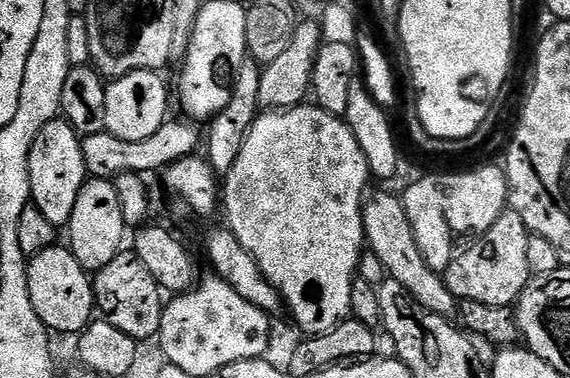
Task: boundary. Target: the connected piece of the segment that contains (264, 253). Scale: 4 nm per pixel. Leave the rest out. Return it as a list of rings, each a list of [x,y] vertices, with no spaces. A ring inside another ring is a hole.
[[[316,105],[288,107],[286,111],[266,110],[258,114],[257,120],[253,122],[243,141],[243,150],[240,151],[239,158],[235,160],[235,166],[223,177],[223,211],[225,207],[226,219],[224,222],[229,230],[235,233],[239,245],[243,245],[243,249],[247,249],[251,257],[255,257],[263,277],[267,277],[267,281],[280,293],[287,311],[293,314],[294,321],[305,330],[306,336],[327,333],[338,327],[344,319],[350,318],[351,285],[354,279],[358,278],[357,266],[367,247],[361,205],[365,202],[367,192],[370,190],[368,189],[369,179],[371,180],[371,172],[367,165],[367,157],[363,149],[359,149],[359,141],[355,141],[355,133],[351,133],[349,124],[342,116],[327,113],[322,107]]]

